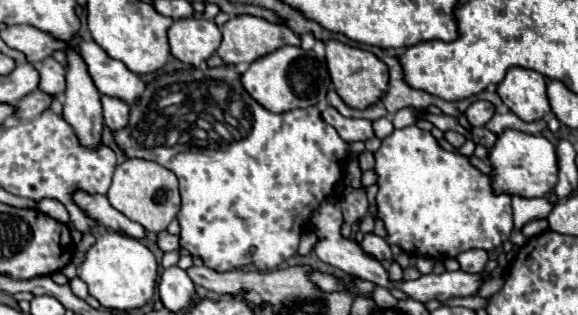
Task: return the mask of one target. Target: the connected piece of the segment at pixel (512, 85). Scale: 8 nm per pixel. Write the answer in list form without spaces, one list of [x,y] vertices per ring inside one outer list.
[[[512,67],[508,69],[496,91],[502,103],[522,121],[536,121],[550,113],[550,103],[546,97],[546,77],[538,71]]]

